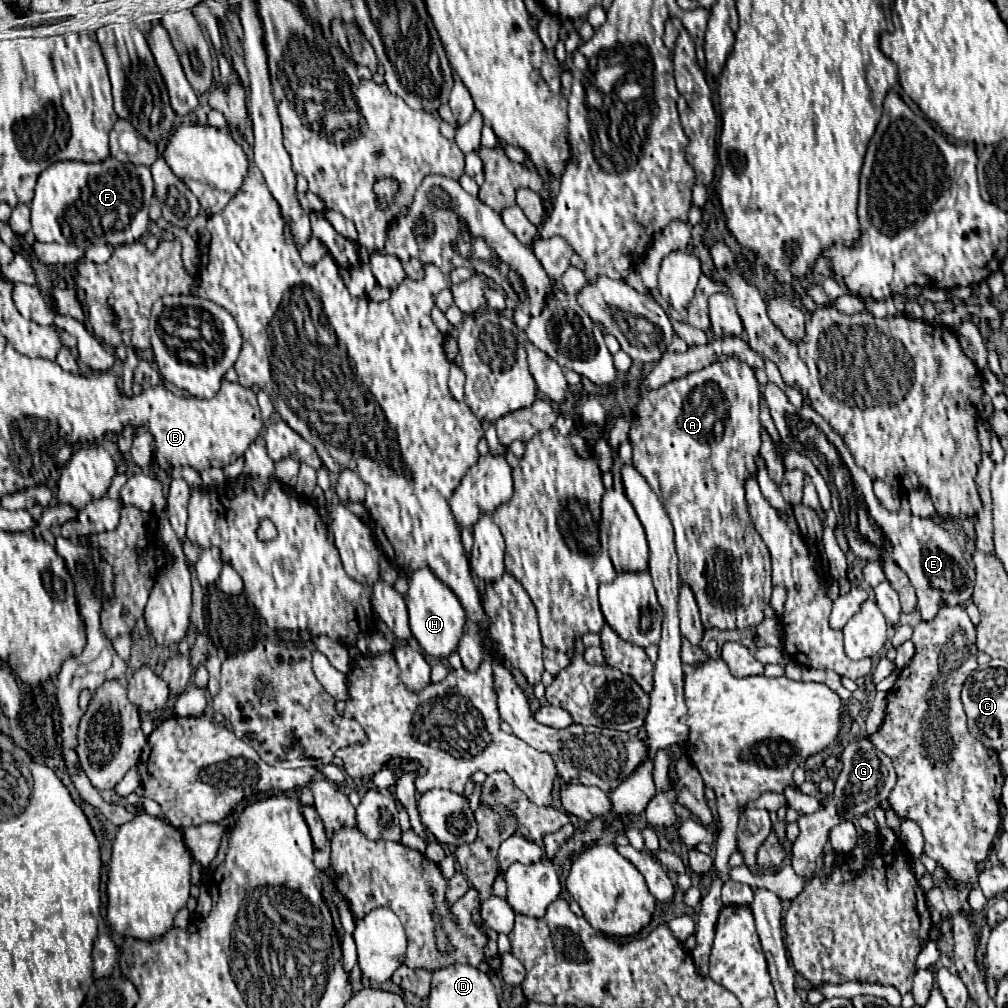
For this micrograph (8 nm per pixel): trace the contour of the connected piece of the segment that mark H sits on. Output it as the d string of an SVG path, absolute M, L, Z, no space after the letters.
M427 566L411 572L407 582L409 582L409 588L407 588L405 600L407 600L407 610L409 610L411 634L429 656L447 658L457 648L459 636L465 626L465 610L459 598Z

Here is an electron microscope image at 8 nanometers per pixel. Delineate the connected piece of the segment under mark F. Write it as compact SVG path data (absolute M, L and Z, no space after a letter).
M109 156L103 162L87 164L77 160L55 162L47 170L41 172L35 188L35 198L31 202L31 230L37 242L59 242L59 244L77 244L81 248L89 248L89 244L133 244L143 234L149 232L149 208L155 194L155 184L151 176L151 168L143 164L119 162L115 156Z

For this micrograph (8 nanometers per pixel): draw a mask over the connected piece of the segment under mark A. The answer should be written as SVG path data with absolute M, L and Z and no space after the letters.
M733 356L703 368L701 374L687 374L659 390L645 392L633 410L629 430L633 464L657 494L675 528L679 576L681 582L693 590L705 628L741 630L757 626L771 598L771 554L751 524L743 488L747 476L757 472L755 458L761 446L759 398L759 382L753 368Z

